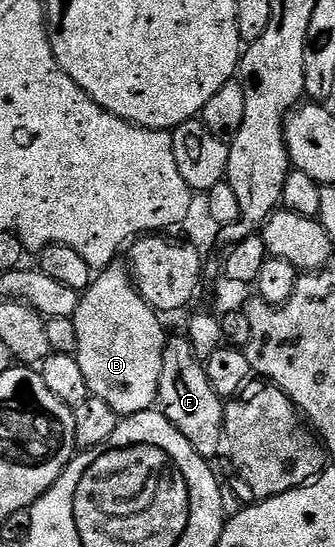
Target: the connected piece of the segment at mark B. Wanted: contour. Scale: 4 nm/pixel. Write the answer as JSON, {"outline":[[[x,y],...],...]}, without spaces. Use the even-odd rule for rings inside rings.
{"outline":[[[119,262],[104,268],[92,279],[91,285],[79,297],[79,305],[74,314],[77,340],[74,355],[85,373],[85,382],[92,396],[101,398],[120,418],[132,416],[138,412],[150,412],[156,407],[159,399],[161,382],[161,362],[163,347],[167,344],[168,333],[163,332],[160,313],[150,308],[143,300],[143,295],[135,287],[131,273]]]}

